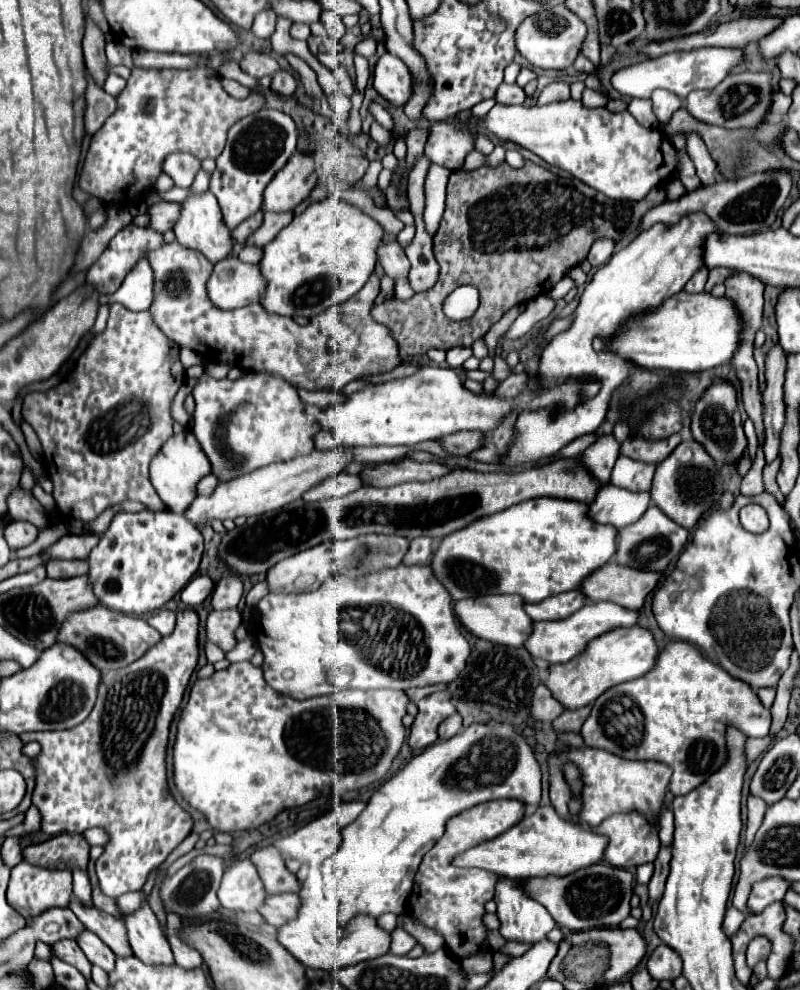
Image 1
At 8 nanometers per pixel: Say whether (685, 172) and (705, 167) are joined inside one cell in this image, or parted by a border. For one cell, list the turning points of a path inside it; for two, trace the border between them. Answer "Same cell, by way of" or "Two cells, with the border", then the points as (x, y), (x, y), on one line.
Two cells, with the border (686, 149), (690, 159), (692, 159), (692, 163), (694, 163), (694, 167), (696, 167), (696, 173), (702, 185)

